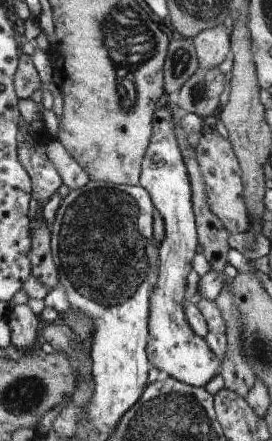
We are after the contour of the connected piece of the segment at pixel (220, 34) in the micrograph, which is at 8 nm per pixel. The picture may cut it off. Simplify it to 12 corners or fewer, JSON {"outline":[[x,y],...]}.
{"outline":[[224,24],[192,39],[199,66],[223,63],[231,33]]}

